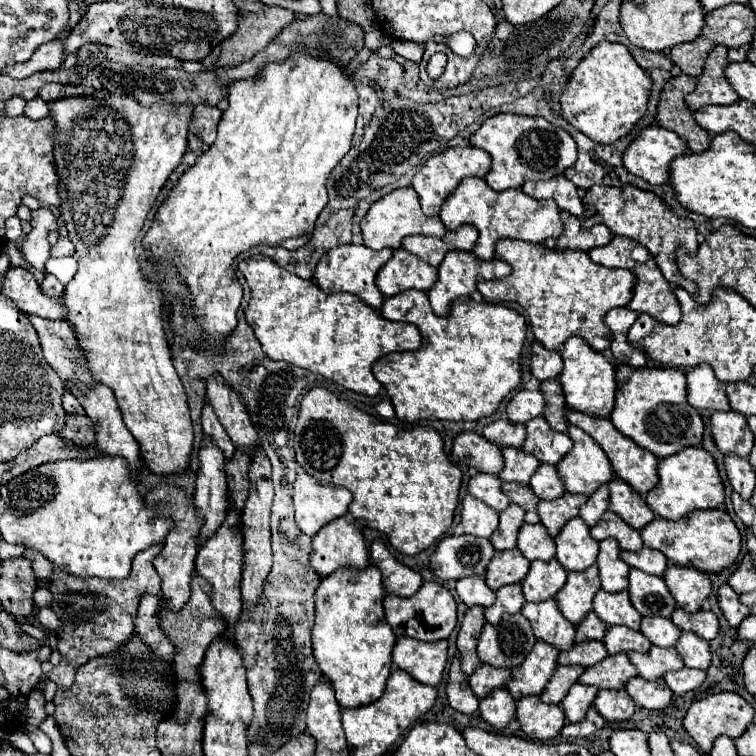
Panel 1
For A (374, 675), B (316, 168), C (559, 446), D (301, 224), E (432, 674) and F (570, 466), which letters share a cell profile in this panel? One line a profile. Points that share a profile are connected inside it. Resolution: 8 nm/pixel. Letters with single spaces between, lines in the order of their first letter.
A
B D
C
E
F

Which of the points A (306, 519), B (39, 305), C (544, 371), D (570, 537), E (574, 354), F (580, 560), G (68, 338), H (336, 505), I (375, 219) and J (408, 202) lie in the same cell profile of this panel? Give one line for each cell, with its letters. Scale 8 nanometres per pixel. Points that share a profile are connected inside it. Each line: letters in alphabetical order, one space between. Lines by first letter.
A H
B
C
D F
E
G
I J

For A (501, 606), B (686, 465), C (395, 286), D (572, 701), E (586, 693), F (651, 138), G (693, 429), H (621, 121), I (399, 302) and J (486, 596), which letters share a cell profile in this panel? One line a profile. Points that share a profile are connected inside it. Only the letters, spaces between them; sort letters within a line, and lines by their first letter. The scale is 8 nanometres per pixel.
A
B
C
D E
F
G
H
I
J

